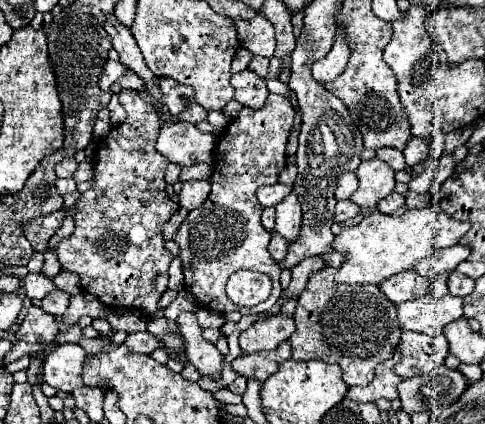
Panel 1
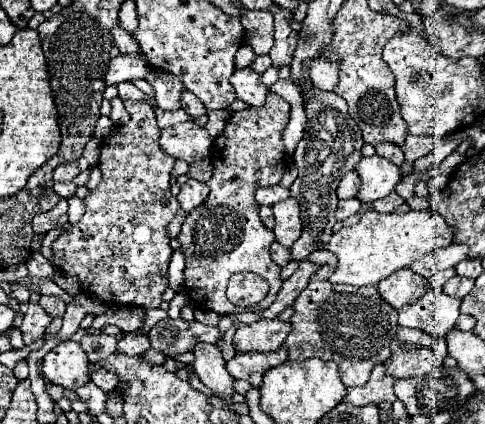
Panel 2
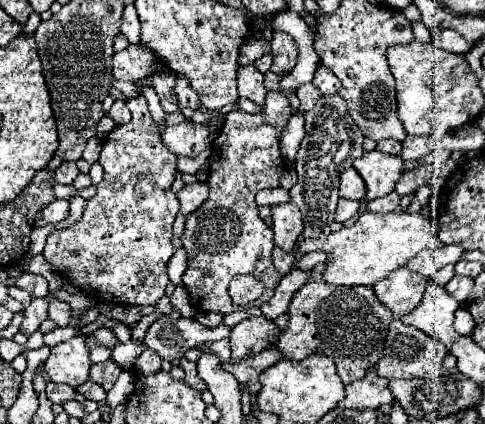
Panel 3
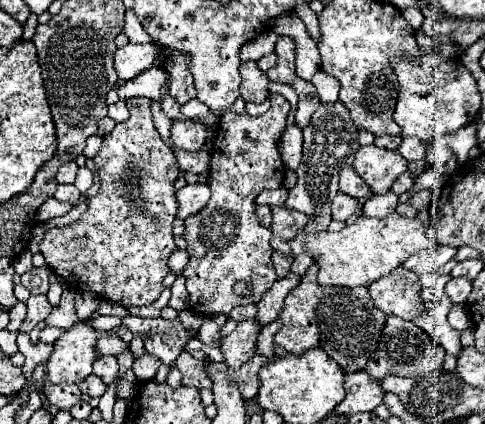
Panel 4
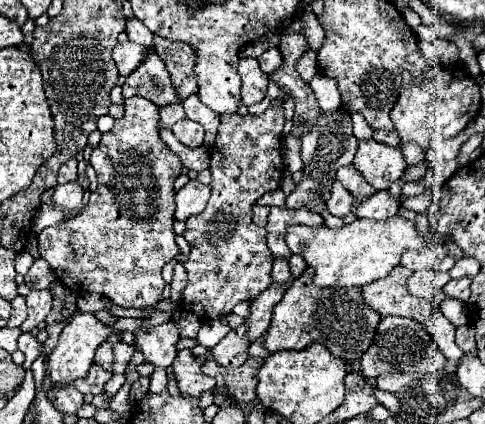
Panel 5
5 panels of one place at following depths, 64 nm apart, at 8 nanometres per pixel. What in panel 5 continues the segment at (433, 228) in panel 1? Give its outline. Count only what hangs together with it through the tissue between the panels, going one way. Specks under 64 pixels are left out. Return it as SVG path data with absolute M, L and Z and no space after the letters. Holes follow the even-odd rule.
M392 216L388 220L354 220L342 228L310 228L310 226L288 226L286 244L292 254L306 260L310 268L316 270L312 282L320 288L342 288L342 286L364 286L374 280L384 278L398 262L404 250L420 250L428 246L424 238L418 236L414 222Z

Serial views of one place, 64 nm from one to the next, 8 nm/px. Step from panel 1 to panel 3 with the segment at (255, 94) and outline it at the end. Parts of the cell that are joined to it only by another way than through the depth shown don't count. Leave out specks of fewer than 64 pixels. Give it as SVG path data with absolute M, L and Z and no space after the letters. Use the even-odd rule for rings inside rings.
M254 64L238 68L238 94L240 98L248 98L256 104L264 104L266 98L264 74L258 72Z

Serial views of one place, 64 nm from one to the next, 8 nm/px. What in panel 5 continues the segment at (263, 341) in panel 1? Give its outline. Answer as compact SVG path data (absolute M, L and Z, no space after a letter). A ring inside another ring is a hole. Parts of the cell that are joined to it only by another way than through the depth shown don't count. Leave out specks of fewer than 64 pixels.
M244 324L240 328L236 328L236 330L230 330L210 350L208 358L214 360L214 362L218 362L224 368L238 368L238 366L242 366L246 362L246 358L248 358L248 354L246 354L248 342L246 342L244 334L246 334L246 326Z

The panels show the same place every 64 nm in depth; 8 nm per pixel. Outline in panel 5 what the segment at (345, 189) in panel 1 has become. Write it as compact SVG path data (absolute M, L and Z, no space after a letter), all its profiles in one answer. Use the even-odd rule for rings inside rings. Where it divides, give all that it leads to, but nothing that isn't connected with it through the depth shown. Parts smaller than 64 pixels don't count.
M342 166L342 168L338 168L336 178L338 178L338 180L344 184L344 188L346 188L352 196L356 196L356 198L368 198L368 196L372 196L372 194L376 192L372 186L366 184L366 180L362 178L362 174L360 174L354 166Z

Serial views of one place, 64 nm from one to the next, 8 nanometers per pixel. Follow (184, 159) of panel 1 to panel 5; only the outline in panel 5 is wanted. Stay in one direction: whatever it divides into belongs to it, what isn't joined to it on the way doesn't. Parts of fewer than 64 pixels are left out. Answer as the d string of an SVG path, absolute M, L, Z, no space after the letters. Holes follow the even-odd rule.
M182 120L182 122L176 122L172 126L172 132L174 136L188 148L196 148L196 146L202 146L202 140L204 140L204 128L202 124L194 122L194 120Z

